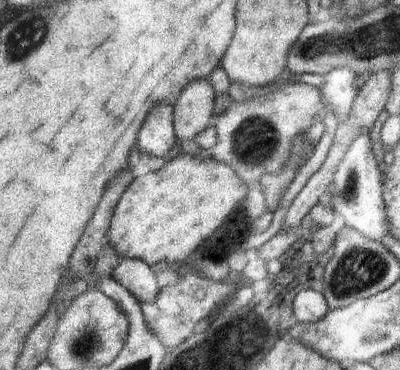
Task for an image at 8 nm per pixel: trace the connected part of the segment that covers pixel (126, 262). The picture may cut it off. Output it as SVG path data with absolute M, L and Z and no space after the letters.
M121 258L111 278L125 287L139 302L152 303L160 294L155 273L141 259Z

